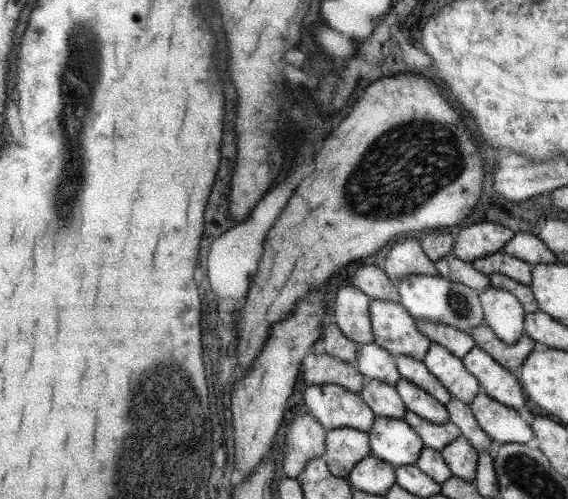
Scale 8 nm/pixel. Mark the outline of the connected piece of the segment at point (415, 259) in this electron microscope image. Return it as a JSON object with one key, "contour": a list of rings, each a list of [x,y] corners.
{"contour":[[[413,239],[393,244],[383,261],[383,272],[393,283],[409,275],[438,276],[434,262],[423,253],[420,242]]]}

